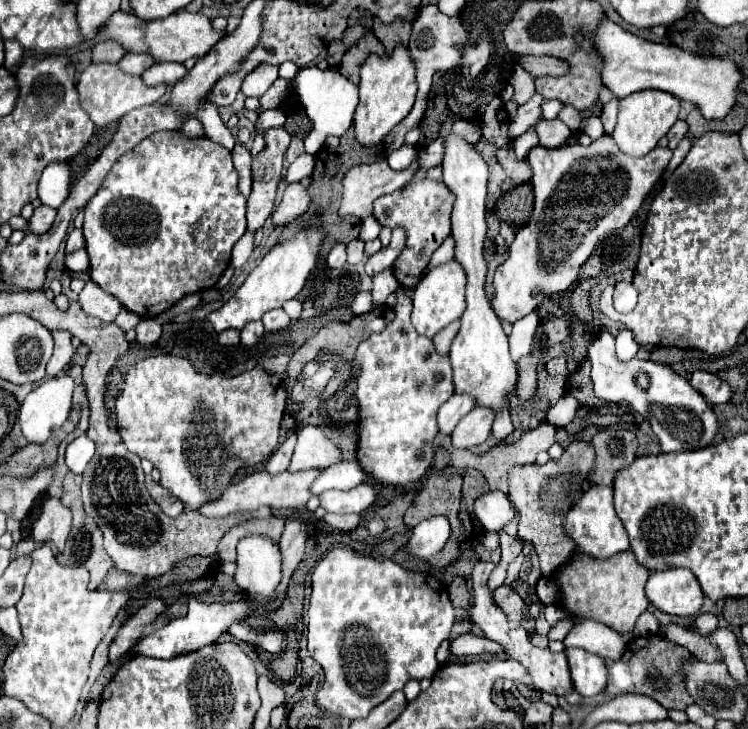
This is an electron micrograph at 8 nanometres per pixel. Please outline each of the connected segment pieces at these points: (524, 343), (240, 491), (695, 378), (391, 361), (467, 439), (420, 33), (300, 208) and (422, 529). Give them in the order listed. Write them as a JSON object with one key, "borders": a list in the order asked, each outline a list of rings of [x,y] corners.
{"borders":[[[[532,311],[530,315],[518,319],[514,325],[512,325],[512,335],[510,335],[510,353],[512,353],[512,359],[518,361],[520,357],[528,355],[532,351],[532,339],[534,339],[534,333],[536,333],[536,327],[538,327],[538,315]]],[[[306,469],[306,471],[298,471],[298,473],[286,471],[286,473],[278,473],[278,475],[270,475],[268,471],[256,471],[248,477],[244,477],[240,483],[230,485],[220,499],[206,503],[204,507],[198,509],[198,513],[206,515],[206,517],[224,517],[224,515],[230,515],[236,511],[254,511],[262,505],[272,507],[272,509],[304,507],[308,503],[308,499],[312,497],[310,487],[312,487],[312,481],[320,475],[320,471],[322,469]]],[[[694,371],[690,385],[694,389],[698,389],[706,401],[710,405],[720,405],[720,403],[728,403],[732,397],[732,389],[726,381],[722,381],[718,375],[708,373],[708,371]]],[[[402,289],[396,293],[396,317],[394,321],[382,331],[372,333],[366,341],[358,345],[354,357],[354,373],[356,373],[356,397],[360,403],[360,439],[358,439],[358,459],[364,465],[366,473],[378,479],[384,485],[392,487],[406,487],[412,481],[420,481],[434,457],[432,439],[436,437],[436,411],[442,403],[446,403],[454,395],[452,387],[452,367],[450,361],[442,355],[436,355],[432,341],[424,335],[418,335],[410,323],[412,313],[412,299],[404,295]]],[[[474,407],[452,431],[452,445],[456,449],[468,449],[472,445],[480,445],[488,439],[492,429],[492,411],[486,407]]],[[[428,5],[428,7],[420,7],[420,15],[416,17],[416,23],[412,27],[412,35],[410,35],[410,55],[416,67],[416,83],[418,83],[418,95],[416,95],[416,103],[412,107],[412,111],[402,119],[402,123],[398,123],[394,127],[394,131],[386,137],[386,153],[396,151],[398,147],[404,145],[404,135],[420,125],[420,119],[424,117],[426,111],[426,101],[428,101],[428,91],[432,85],[432,75],[436,71],[450,71],[451,69],[460,69],[467,73],[470,77],[474,77],[480,68],[479,64],[484,64],[488,59],[486,51],[481,52],[481,46],[470,45],[468,47],[468,33],[462,27],[458,17],[448,17],[444,15],[436,5]]],[[[300,183],[288,185],[288,189],[284,189],[280,205],[272,213],[272,223],[276,227],[286,227],[294,223],[298,217],[302,217],[308,211],[310,201],[312,201],[312,195],[308,193],[306,187],[302,187]]],[[[442,515],[430,517],[412,529],[412,535],[404,547],[410,555],[428,559],[430,555],[438,553],[444,547],[444,543],[448,541],[448,535],[450,535],[448,519]]]]}

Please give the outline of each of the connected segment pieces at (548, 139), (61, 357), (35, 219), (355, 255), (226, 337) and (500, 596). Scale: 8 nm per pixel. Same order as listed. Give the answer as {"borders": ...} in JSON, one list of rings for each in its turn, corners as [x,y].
{"borders":[[[[542,119],[542,121],[538,121],[536,131],[538,131],[538,137],[540,137],[540,145],[548,147],[548,149],[560,147],[572,137],[570,127],[564,125],[560,119],[554,119],[554,121]]],[[[52,331],[54,337],[54,353],[46,365],[48,377],[58,377],[70,363],[76,349],[72,347],[72,335],[68,331]]],[[[46,205],[34,209],[34,215],[32,215],[32,219],[30,219],[32,233],[34,233],[34,235],[42,235],[42,233],[46,233],[46,231],[52,227],[54,219],[56,219],[56,209],[46,207]]],[[[348,243],[346,253],[348,253],[348,263],[352,263],[352,265],[360,263],[366,257],[364,255],[364,243]]],[[[230,329],[218,335],[218,343],[224,347],[236,347],[240,343],[240,331]]],[[[508,585],[498,587],[498,589],[494,591],[494,603],[496,603],[506,615],[514,617],[516,613],[522,613],[524,619],[520,619],[520,621],[530,621],[530,613],[526,611],[526,603],[520,599],[520,595],[518,595],[512,587],[508,587]]]]}

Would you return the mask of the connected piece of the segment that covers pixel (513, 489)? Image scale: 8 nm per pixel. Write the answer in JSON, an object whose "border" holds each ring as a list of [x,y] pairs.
{"border":[[[574,441],[564,449],[564,455],[558,461],[548,461],[544,465],[514,465],[508,473],[508,497],[518,509],[518,539],[534,545],[540,559],[542,575],[554,573],[568,561],[574,551],[572,539],[568,539],[568,535],[564,535],[562,531],[562,519],[568,513],[568,497],[582,489],[592,461],[594,447],[590,443]]]}

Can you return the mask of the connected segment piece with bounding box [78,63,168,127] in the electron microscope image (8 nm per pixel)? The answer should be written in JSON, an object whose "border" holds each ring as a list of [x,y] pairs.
{"border":[[[92,63],[82,71],[78,83],[80,103],[84,105],[84,111],[88,111],[88,115],[98,127],[106,127],[108,123],[118,121],[122,115],[126,115],[132,109],[160,101],[166,95],[166,91],[168,91],[166,85],[148,87],[142,81],[142,75],[128,75],[118,67],[118,63]]]}

